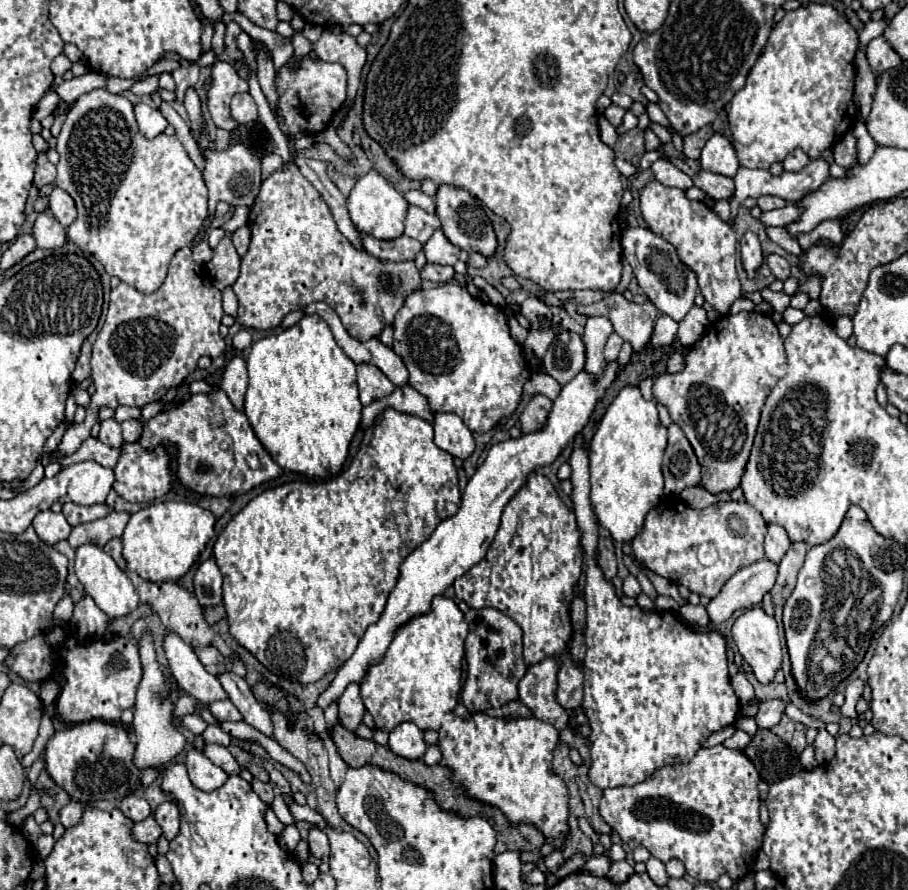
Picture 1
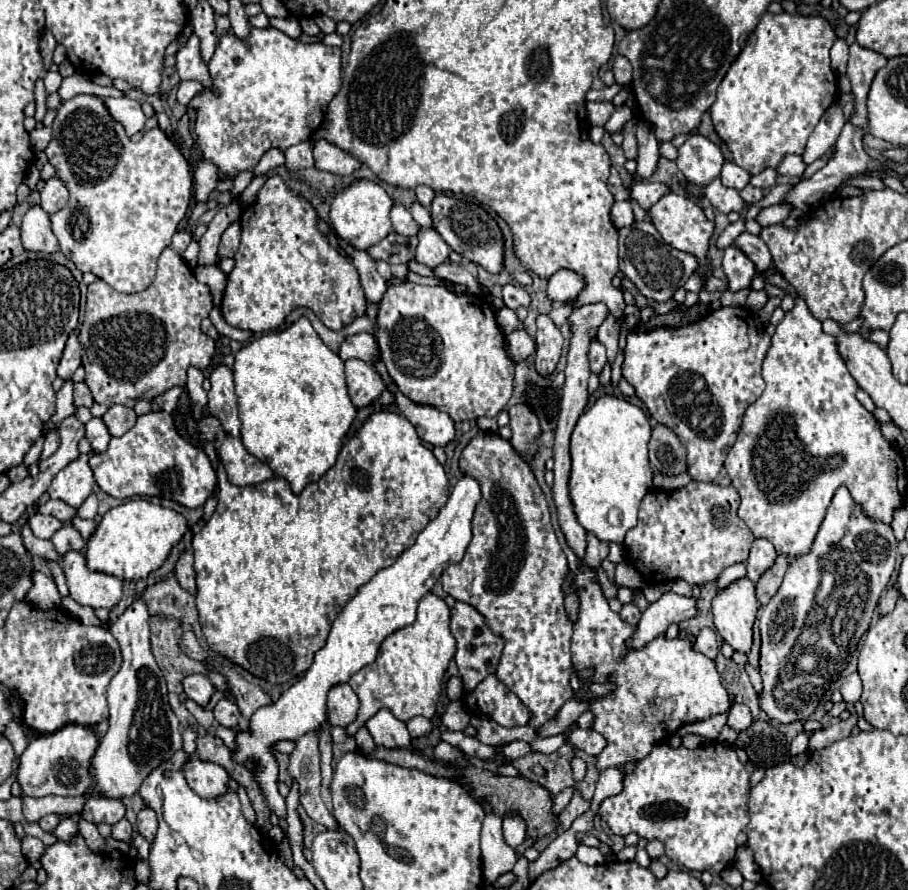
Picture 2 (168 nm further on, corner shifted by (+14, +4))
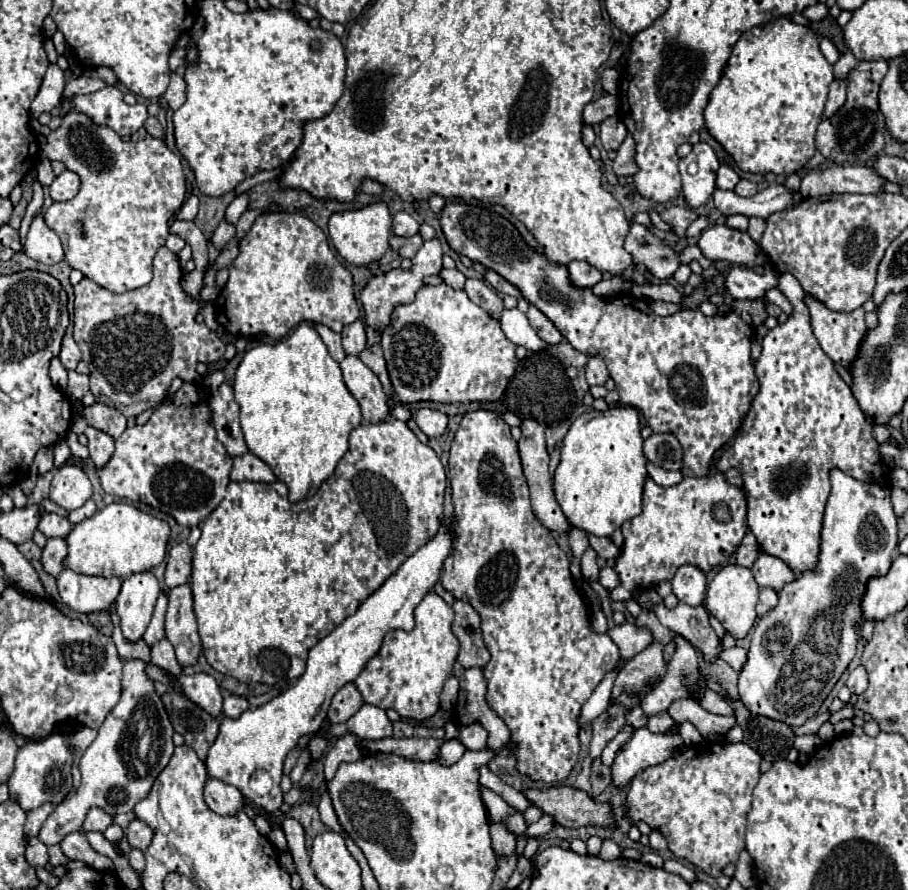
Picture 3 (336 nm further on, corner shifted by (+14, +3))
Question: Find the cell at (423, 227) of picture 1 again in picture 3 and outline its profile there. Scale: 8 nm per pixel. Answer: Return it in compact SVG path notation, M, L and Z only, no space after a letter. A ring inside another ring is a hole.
M405 211L395 213L395 217L393 217L393 233L397 237L411 237L417 231L419 231L419 223L409 213L405 213Z

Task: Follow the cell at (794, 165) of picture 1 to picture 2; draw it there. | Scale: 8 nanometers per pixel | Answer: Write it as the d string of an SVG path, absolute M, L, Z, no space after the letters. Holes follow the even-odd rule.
M787 154L779 166L777 166L777 172L783 174L783 176L803 176L805 172L805 164L803 164L803 158L801 156L795 156L795 154Z

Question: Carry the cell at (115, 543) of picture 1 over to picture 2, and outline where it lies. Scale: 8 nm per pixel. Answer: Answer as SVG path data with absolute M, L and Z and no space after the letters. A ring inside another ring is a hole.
M75 516L75 518L71 520L71 524L81 532L83 540L89 540L89 536L93 536L93 528L97 528L97 522L95 522L95 520L83 520L83 518L79 518L79 516Z

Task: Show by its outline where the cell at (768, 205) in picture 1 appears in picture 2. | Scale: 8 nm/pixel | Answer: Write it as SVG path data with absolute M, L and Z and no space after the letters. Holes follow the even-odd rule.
M747 184L739 194L741 194L741 198L743 198L747 204L755 204L755 202L759 202L759 200L763 198L763 190L761 190L761 188L755 188L753 184Z

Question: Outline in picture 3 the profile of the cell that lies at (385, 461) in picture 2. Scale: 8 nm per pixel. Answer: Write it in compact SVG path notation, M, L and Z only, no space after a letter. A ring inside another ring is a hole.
M389 419L385 423L367 423L359 425L357 429L351 431L349 437L349 451L345 457L339 461L333 477L329 477L313 495L311 499L299 501L299 503L289 503L287 499L287 487L281 481L275 483L229 483L227 495L221 501L221 505L207 517L207 521L201 527L201 539L197 541L192 555L191 590L193 594L193 607L195 607L195 617L199 625L199 637L203 645L203 653L207 663L223 673L231 675L243 683L267 683L275 685L281 679L297 679L305 671L307 663L307 653L317 641L321 641L325 635L329 635L345 617L353 615L361 601L365 601L373 591L377 591L387 577L391 577L405 559L409 559L419 547L423 547L427 541L435 537L435 533L441 527L443 519L443 497L445 497L445 487L447 487L447 477L445 469L435 455L435 451L421 443L415 433L407 427L405 421L399 419Z

